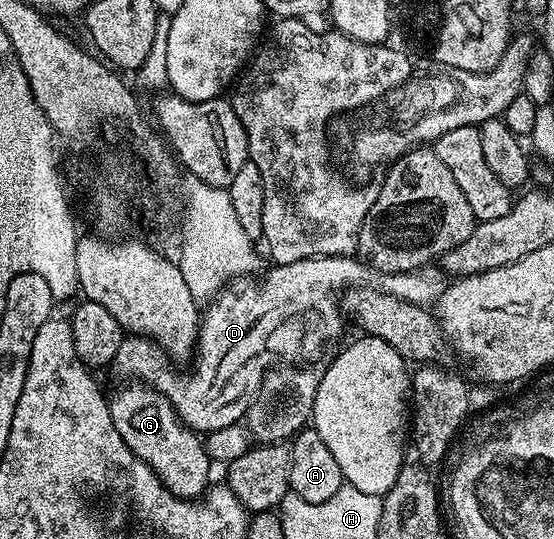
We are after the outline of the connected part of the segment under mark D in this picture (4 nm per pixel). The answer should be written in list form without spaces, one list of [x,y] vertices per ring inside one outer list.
[[[313,256],[310,260],[301,260],[300,262],[288,262],[287,264],[274,264],[266,272],[266,277],[263,280],[257,280],[257,275],[247,274],[238,277],[236,280],[229,281],[226,287],[221,289],[209,301],[210,304],[205,305],[204,311],[200,316],[200,323],[198,325],[198,342],[196,351],[192,357],[194,369],[191,370],[187,376],[181,376],[178,372],[173,372],[170,369],[172,364],[171,357],[166,355],[165,350],[157,344],[154,340],[148,339],[146,336],[135,336],[133,334],[127,335],[120,342],[120,350],[116,350],[114,355],[114,362],[112,365],[113,371],[116,370],[120,375],[126,376],[122,378],[150,378],[146,376],[158,376],[156,387],[159,392],[164,392],[166,397],[174,404],[174,409],[177,410],[178,416],[185,422],[189,428],[193,428],[199,434],[207,434],[212,431],[220,430],[221,427],[232,426],[239,423],[245,417],[247,410],[250,409],[250,404],[258,396],[258,391],[262,385],[262,380],[265,378],[267,372],[275,366],[294,366],[299,362],[314,362],[318,355],[322,352],[322,347],[325,346],[329,340],[334,340],[342,332],[342,318],[344,319],[343,305],[340,303],[340,297],[351,286],[358,286],[366,280],[367,269],[364,267],[363,261],[358,258],[351,258],[349,256]]]

